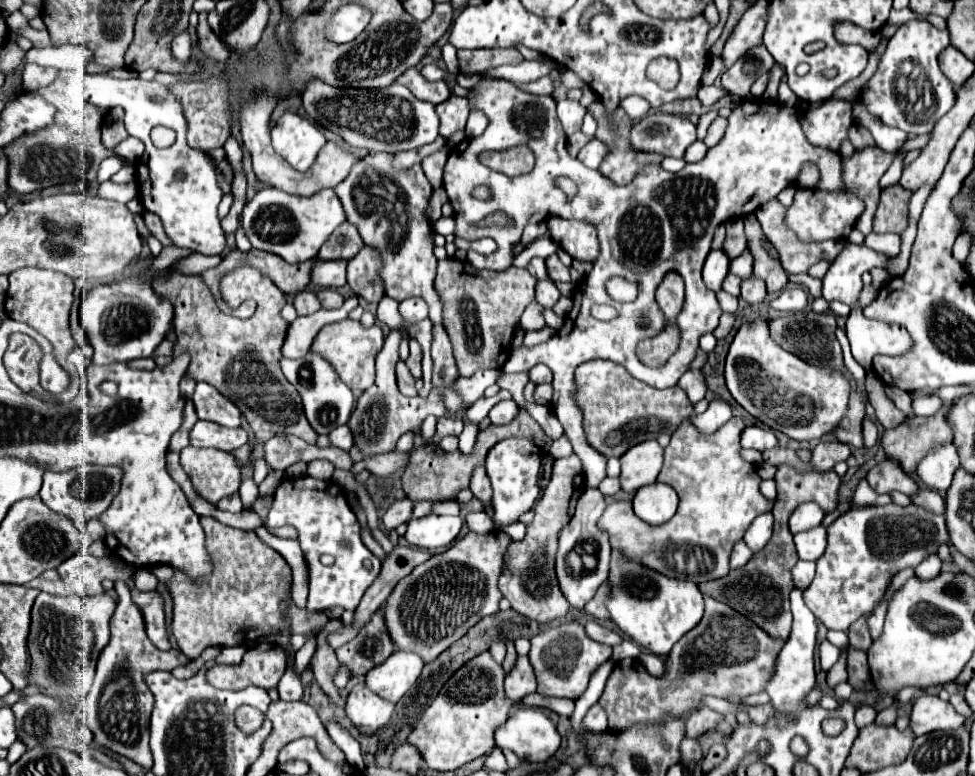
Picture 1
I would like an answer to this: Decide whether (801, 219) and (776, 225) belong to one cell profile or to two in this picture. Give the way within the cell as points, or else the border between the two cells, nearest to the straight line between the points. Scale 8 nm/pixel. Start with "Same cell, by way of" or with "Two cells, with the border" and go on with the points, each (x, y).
Two cells, with the border (787, 208), (787, 226), (793, 232), (795, 232), (795, 234), (801, 240), (804, 240), (805, 242), (818, 242), (825, 241), (828, 239), (847, 240)

